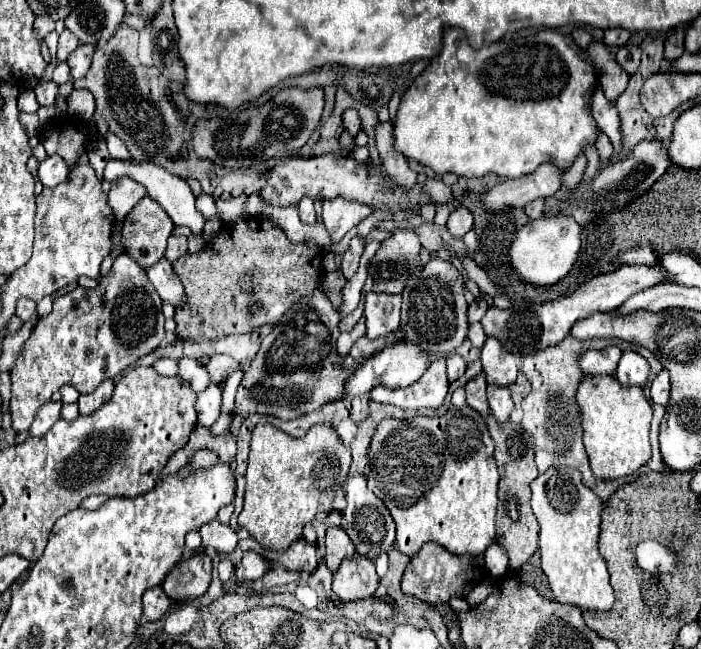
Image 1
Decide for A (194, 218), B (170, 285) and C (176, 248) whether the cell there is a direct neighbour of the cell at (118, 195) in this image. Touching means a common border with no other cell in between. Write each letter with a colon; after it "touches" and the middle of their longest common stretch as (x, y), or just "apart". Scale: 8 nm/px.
A: touches (132, 179)
B: apart
C: apart

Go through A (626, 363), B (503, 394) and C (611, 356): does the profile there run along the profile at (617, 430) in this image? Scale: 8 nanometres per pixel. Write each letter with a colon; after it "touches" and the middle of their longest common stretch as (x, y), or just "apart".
A: touches (625, 385)
B: apart
C: touches (599, 375)

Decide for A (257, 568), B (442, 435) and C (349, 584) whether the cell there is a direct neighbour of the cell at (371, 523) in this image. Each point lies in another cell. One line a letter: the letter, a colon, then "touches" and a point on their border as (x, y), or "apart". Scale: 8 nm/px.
A: apart
B: touches (384, 505)
C: touches (364, 556)

